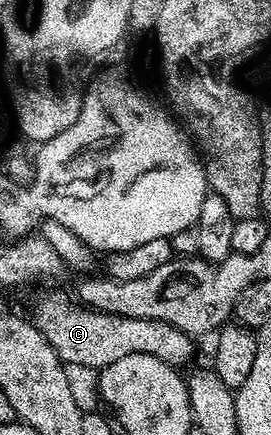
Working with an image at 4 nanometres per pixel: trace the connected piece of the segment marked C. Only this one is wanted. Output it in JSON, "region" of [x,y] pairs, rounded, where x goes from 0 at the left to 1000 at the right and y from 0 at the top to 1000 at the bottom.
{"region":[[[170,676],[125,703],[118,738],[129,754],[192,791],[244,841],[310,839],[354,853],[458,818],[542,814],[579,818],[627,841],[672,846],[716,823],[720,779],[616,740],[531,736],[487,726],[428,726],[380,713],[339,713],[299,692],[244,676]]]}

